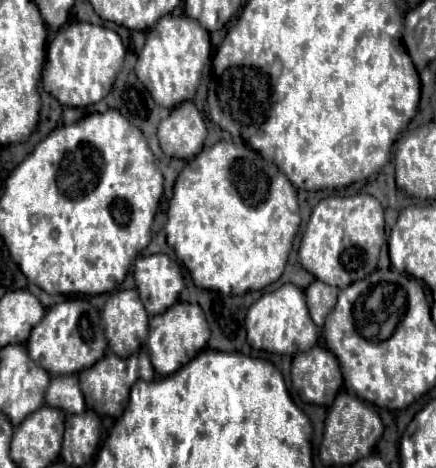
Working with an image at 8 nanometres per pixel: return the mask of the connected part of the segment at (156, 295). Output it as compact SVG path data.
M166 254L136 258L134 280L148 316L162 314L170 308L184 286L180 264Z

